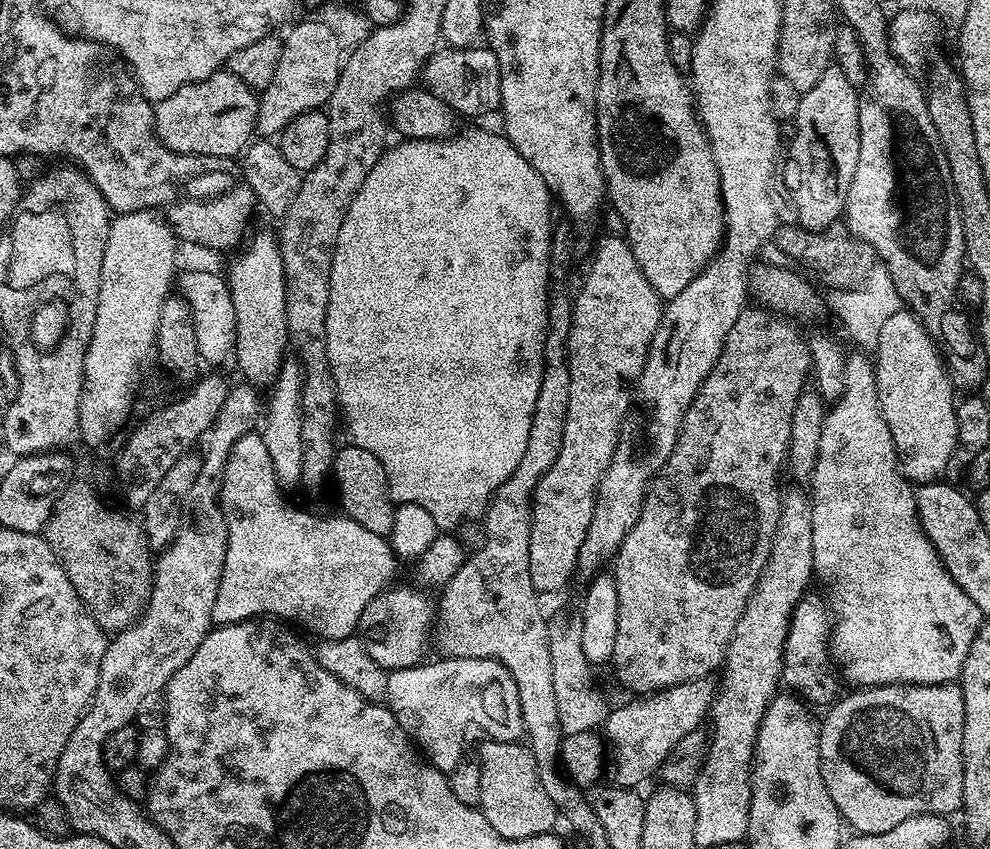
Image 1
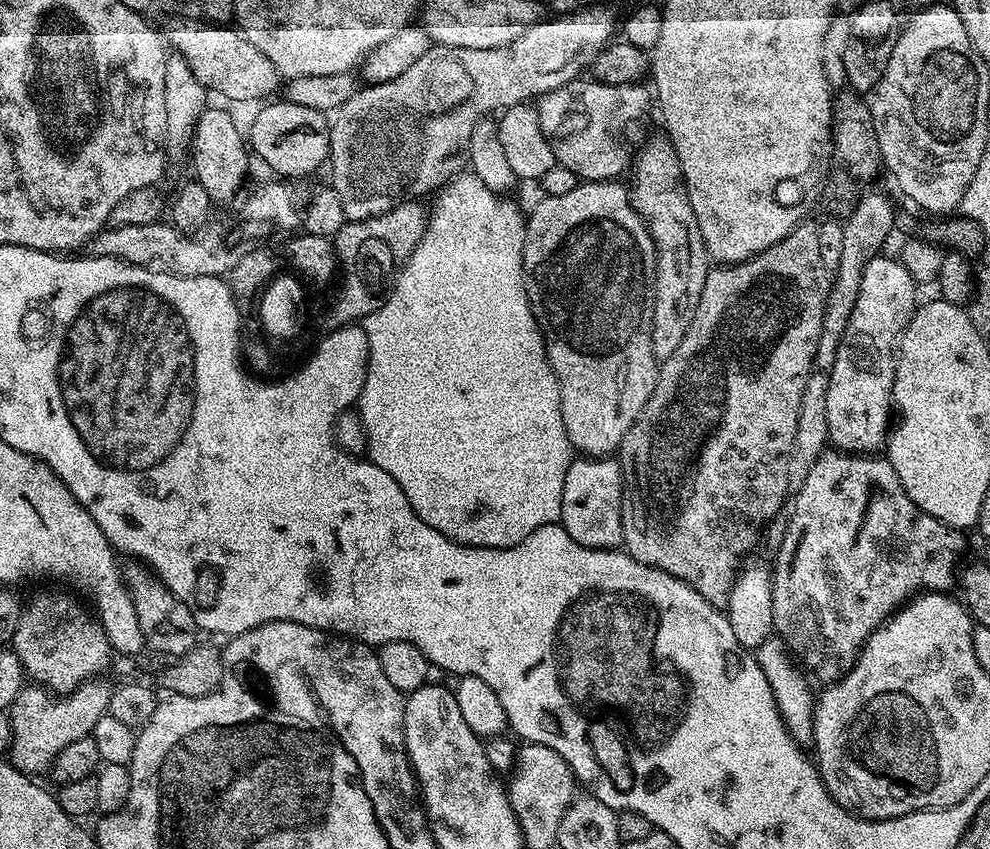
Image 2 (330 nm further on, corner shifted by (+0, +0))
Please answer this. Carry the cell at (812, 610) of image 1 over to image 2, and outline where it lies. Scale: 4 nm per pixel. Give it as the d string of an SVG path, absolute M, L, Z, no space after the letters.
M825 450L810 466L810 474L806 474L804 485L795 492L791 504L788 529L782 546L774 552L776 568L774 564L771 569L772 627L813 677L835 682L856 663L868 635L901 605L925 590L948 592L951 584L953 587L958 576L956 559L964 552L965 533L921 512L900 485L892 463L876 454Z

